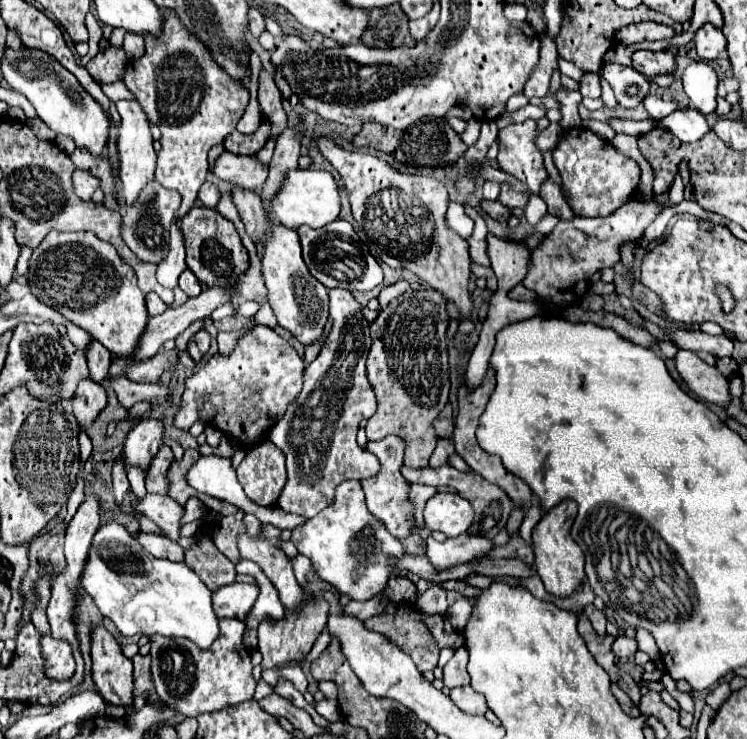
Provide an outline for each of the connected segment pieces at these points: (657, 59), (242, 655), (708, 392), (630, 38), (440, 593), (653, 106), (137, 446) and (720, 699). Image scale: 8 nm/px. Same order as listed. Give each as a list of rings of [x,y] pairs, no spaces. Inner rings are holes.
[[[635,51],[631,55],[633,67],[643,75],[659,75],[675,71],[675,55],[671,51],[651,53],[651,51]]]
[[[221,619],[219,627],[219,637],[205,651],[199,651],[195,645],[191,645],[191,641],[183,637],[151,637],[151,675],[155,691],[167,705],[175,707],[185,717],[221,711],[235,703],[249,701],[255,693],[257,683],[251,677],[251,653],[245,651],[241,643],[245,623],[239,619]],[[177,651],[185,653],[185,665],[187,671],[191,669],[191,673],[183,673],[181,669],[177,669]]]
[[[683,349],[675,355],[675,363],[679,375],[697,397],[721,407],[729,401],[729,379],[725,379],[717,367],[707,365],[693,351]]]
[[[653,21],[645,23],[633,23],[627,27],[621,27],[615,31],[615,39],[623,45],[633,45],[641,41],[657,41],[657,39],[671,39],[675,33],[667,25],[659,25]]]
[[[433,583],[419,599],[417,599],[417,603],[415,603],[415,607],[421,611],[421,613],[427,613],[427,615],[445,615],[447,613],[447,591],[441,587],[441,585],[437,585],[437,583]]]
[[[647,95],[647,97],[643,99],[643,107],[645,107],[645,111],[649,113],[649,117],[655,119],[655,121],[667,117],[669,113],[673,113],[673,111],[677,109],[675,103],[671,103],[671,101],[667,103],[667,101],[663,101],[661,97],[657,97],[657,95]]]
[[[143,419],[139,421],[127,435],[123,445],[123,463],[127,467],[141,467],[149,469],[151,459],[155,457],[159,443],[163,437],[163,425],[157,419]]]
[[[721,683],[707,695],[707,705],[711,705],[713,709],[719,709],[729,699],[729,695],[731,695],[729,683]]]

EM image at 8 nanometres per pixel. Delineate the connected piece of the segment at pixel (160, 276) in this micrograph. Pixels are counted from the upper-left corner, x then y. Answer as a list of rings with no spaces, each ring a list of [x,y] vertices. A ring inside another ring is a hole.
[[[175,11],[163,13],[163,35],[159,39],[155,39],[155,35],[145,35],[145,55],[125,69],[123,83],[135,93],[145,115],[161,129],[161,151],[157,153],[155,171],[157,181],[181,195],[181,207],[171,223],[171,253],[157,267],[157,281],[163,287],[175,287],[179,275],[187,269],[183,233],[181,227],[177,227],[177,221],[193,209],[197,191],[209,171],[207,153],[213,145],[223,143],[223,139],[235,129],[249,105],[249,91],[241,81],[233,81],[227,71],[215,63],[211,51],[207,51],[207,47],[203,47],[203,43],[179,23]],[[171,59],[177,59],[177,85],[169,87],[161,85],[161,73]],[[167,87],[171,89],[171,95],[167,95],[169,91],[163,91]]]

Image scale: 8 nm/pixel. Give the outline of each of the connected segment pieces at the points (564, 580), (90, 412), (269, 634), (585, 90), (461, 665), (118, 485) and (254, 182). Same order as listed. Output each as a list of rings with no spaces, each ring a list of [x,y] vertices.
[[[563,501],[551,511],[547,511],[537,527],[533,529],[533,553],[535,553],[535,567],[545,585],[545,589],[555,597],[569,597],[583,587],[585,571],[583,571],[583,551],[571,539],[569,529],[577,515],[577,505],[573,501]]]
[[[89,379],[79,381],[77,393],[73,397],[73,415],[83,431],[99,417],[105,407],[107,391],[99,383],[91,383]]]
[[[309,603],[303,611],[289,613],[285,611],[285,619],[275,623],[261,623],[259,625],[259,653],[263,655],[261,669],[275,669],[281,665],[303,665],[305,655],[311,651],[313,643],[321,635],[327,623],[327,603]]]
[[[583,75],[579,81],[579,91],[583,97],[599,97],[601,95],[601,85],[599,85],[599,75]]]
[[[465,645],[457,647],[455,655],[445,665],[443,671],[445,671],[445,675],[443,675],[445,687],[453,689],[453,687],[459,687],[459,685],[469,685],[469,675],[467,675],[467,647]]]
[[[117,459],[117,463],[113,465],[113,493],[115,493],[115,505],[119,505],[125,497],[125,493],[129,491],[129,481],[127,481],[127,473],[125,473],[125,465],[121,463],[121,459]]]
[[[223,151],[211,171],[217,179],[229,181],[237,187],[249,189],[249,191],[259,191],[267,179],[267,165],[259,163],[255,155],[235,155],[229,151]]]

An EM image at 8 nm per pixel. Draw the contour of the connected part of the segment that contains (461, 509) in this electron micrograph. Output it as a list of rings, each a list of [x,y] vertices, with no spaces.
[[[441,491],[427,501],[423,519],[425,527],[431,531],[441,531],[447,537],[455,537],[465,533],[473,523],[473,509],[461,495]]]

